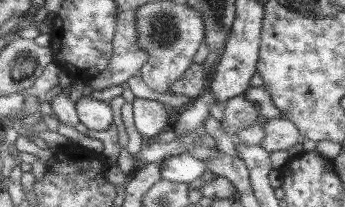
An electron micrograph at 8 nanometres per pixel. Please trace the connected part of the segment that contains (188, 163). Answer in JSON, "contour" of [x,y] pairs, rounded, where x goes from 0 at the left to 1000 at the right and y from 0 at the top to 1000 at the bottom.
{"contour":[[[548,739],[504,749],[464,778],[464,850],[493,879],[545,889],[594,826],[591,783],[557,758]]]}

